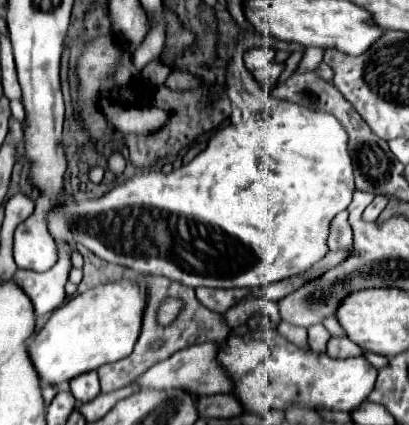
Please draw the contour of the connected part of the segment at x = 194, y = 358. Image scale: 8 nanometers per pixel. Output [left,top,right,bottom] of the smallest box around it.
[135,342,233,396]

